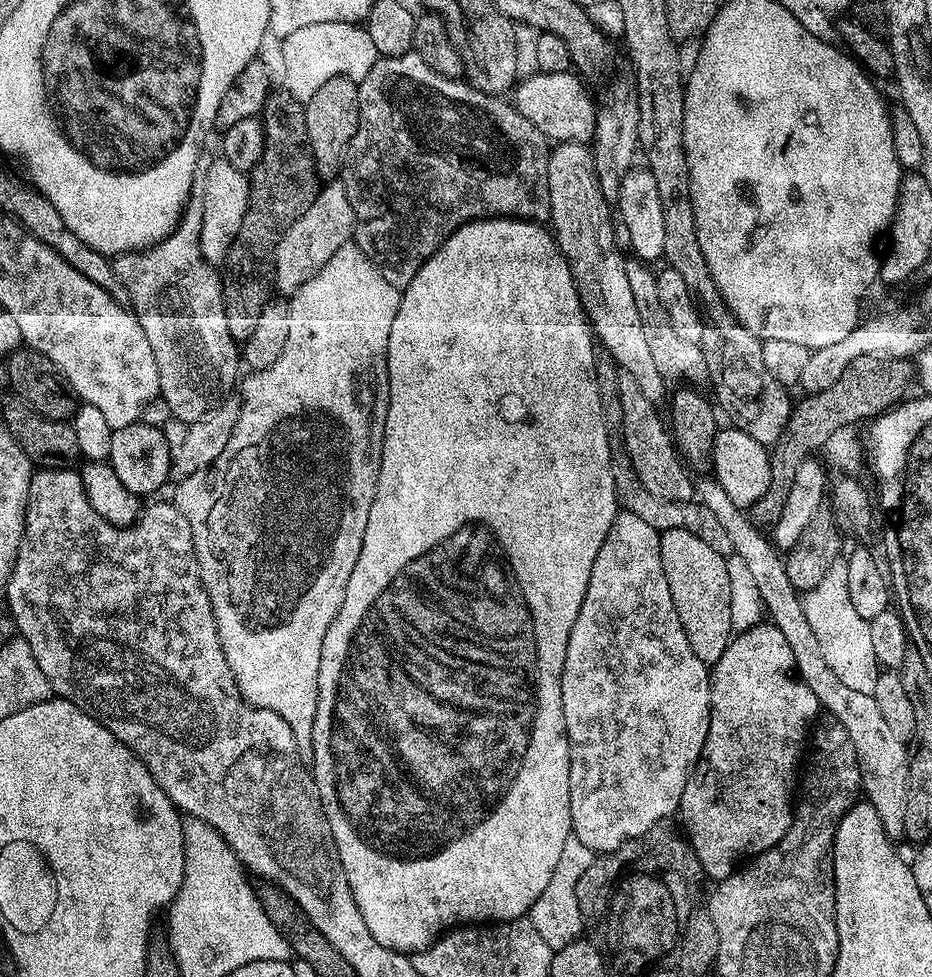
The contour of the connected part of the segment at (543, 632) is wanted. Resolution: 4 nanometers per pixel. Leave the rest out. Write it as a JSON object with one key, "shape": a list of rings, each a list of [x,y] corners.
{"shape":[[[511,218],[473,220],[471,224],[464,224],[417,270],[414,278],[408,283],[408,287],[403,289],[400,305],[394,318],[394,326],[390,326],[390,338],[388,339],[388,409],[386,410],[386,430],[382,442],[382,458],[374,502],[366,518],[366,530],[356,564],[352,568],[350,578],[343,585],[344,602],[336,615],[336,623],[332,626],[330,638],[325,640],[322,646],[322,658],[318,670],[318,706],[314,714],[314,730],[310,741],[310,747],[312,747],[310,771],[313,780],[316,781],[316,789],[320,792],[320,800],[325,809],[332,810],[332,807],[337,804],[344,811],[349,826],[356,831],[357,837],[343,837],[342,835],[339,837],[338,851],[352,897],[370,934],[382,946],[405,954],[422,952],[429,945],[435,944],[441,934],[461,926],[483,926],[489,922],[516,922],[527,917],[532,911],[534,901],[542,895],[548,884],[553,883],[560,857],[565,855],[570,844],[570,837],[573,835],[570,818],[570,750],[562,710],[560,675],[564,669],[568,635],[578,618],[578,610],[586,592],[590,570],[594,566],[594,558],[610,530],[612,521],[618,515],[618,507],[615,498],[614,476],[611,473],[610,429],[603,420],[602,405],[599,402],[599,390],[602,384],[599,379],[596,381],[597,345],[594,343],[592,325],[589,324],[584,306],[576,294],[576,284],[572,280],[572,271],[569,270],[568,263],[561,256],[555,239],[540,228],[543,227],[539,223]]]}

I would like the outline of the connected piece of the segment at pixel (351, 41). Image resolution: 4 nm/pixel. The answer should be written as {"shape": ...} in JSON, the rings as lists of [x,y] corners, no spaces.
{"shape":[[[350,23],[312,24],[299,28],[296,32],[288,35],[279,41],[280,58],[288,66],[296,66],[302,61],[310,58],[310,72],[306,73],[302,82],[303,95],[311,95],[322,84],[337,79],[338,74],[348,72],[347,76],[351,81],[359,82],[364,80],[373,65],[380,58],[377,47],[371,41],[365,27]]]}

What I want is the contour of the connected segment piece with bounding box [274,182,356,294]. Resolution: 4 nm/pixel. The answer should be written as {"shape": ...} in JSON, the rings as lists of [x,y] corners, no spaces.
{"shape":[[[328,182],[321,187],[316,200],[282,234],[276,244],[274,257],[274,288],[277,293],[295,293],[312,275],[344,244],[354,236],[356,215],[352,213],[352,203],[348,201],[348,191],[340,182]]]}

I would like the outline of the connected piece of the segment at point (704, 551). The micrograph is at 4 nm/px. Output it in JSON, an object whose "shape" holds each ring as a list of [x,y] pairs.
{"shape":[[[670,529],[660,533],[660,561],[682,622],[690,650],[706,665],[715,666],[733,635],[732,576],[728,573],[725,553],[708,546],[700,533],[686,529]]]}

